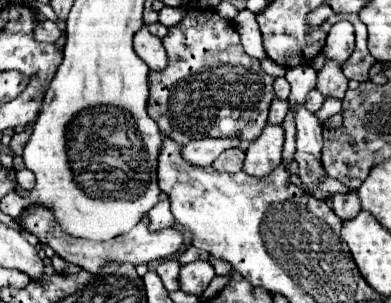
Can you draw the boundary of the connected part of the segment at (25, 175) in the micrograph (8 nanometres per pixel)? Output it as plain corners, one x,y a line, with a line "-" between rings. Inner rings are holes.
20,170
20,172
16,172
16,180
20,182
20,186
22,188
26,188
26,190
32,190
34,186
36,186
36,176
30,172
30,170

